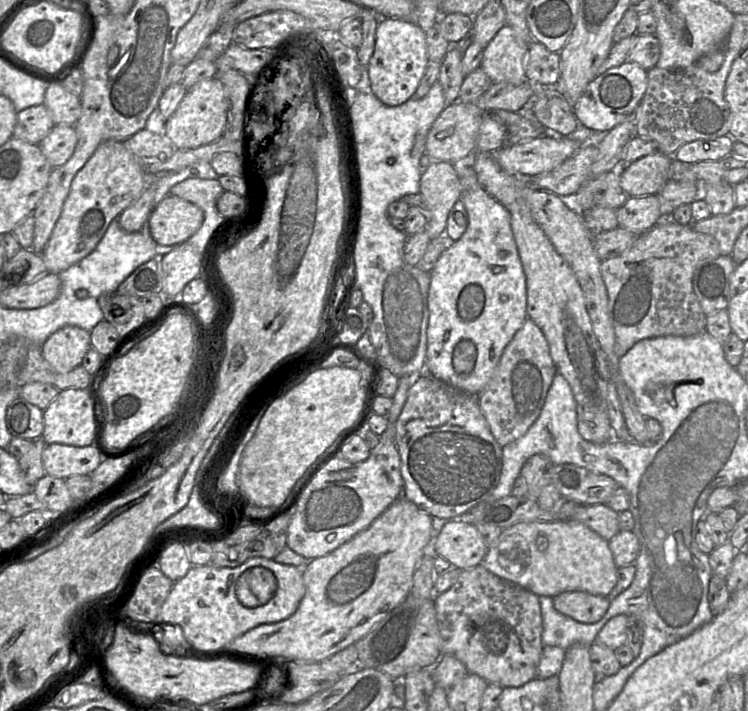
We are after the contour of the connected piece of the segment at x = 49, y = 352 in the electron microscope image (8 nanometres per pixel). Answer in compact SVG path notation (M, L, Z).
M67 325L45 340L41 345L41 352L54 371L66 373L81 365L83 357L90 348L90 331Z

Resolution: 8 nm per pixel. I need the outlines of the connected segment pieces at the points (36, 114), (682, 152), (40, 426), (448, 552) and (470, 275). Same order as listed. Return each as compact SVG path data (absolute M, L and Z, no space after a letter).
M45 105L32 106L17 113L13 137L38 145L55 126Z
M728 135L715 139L699 139L682 145L673 158L689 164L720 160L732 154L732 146L732 139Z
M21 396L14 399L6 410L5 423L12 437L37 440L44 429L43 411Z
M449 520L444 523L438 534L435 533L433 549L459 570L467 570L482 564L488 546L475 525L461 520Z
M474 153L453 165L461 184L461 200L467 211L468 225L458 240L448 242L447 249L429 273L424 372L458 389L480 394L490 381L505 348L527 319L527 284L511 229L510 213L479 184L473 169Z

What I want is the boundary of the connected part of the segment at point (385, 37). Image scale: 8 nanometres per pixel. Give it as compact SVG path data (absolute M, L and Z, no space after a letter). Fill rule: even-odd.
M380 18L373 55L365 69L372 93L387 106L405 103L416 91L428 65L426 33L411 19Z

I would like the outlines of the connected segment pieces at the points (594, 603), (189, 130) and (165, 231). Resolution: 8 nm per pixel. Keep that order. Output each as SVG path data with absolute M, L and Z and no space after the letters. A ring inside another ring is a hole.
M584 591L563 592L552 598L557 611L587 624L599 621L611 602L607 596L594 595Z
M215 76L196 83L187 90L175 112L166 120L165 136L175 149L190 149L218 140L227 119L227 95L221 80Z
M169 193L153 208L147 221L154 242L172 246L186 242L201 227L203 219L202 209Z

